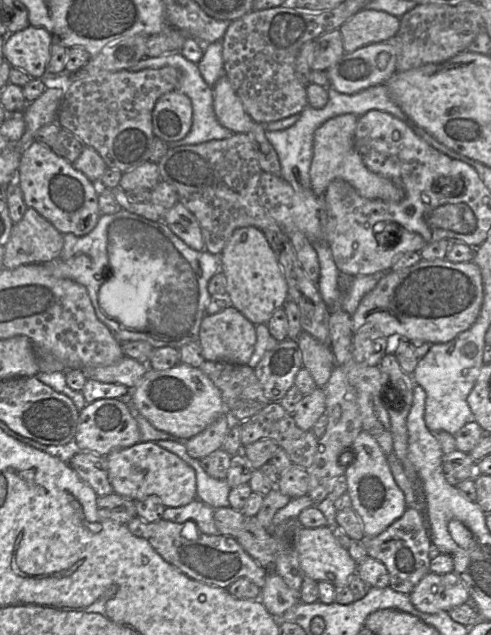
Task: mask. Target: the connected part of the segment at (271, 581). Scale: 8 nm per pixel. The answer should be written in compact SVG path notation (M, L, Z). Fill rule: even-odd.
M268 572L259 600L272 616L280 618L300 601L300 593L289 588L275 572Z

